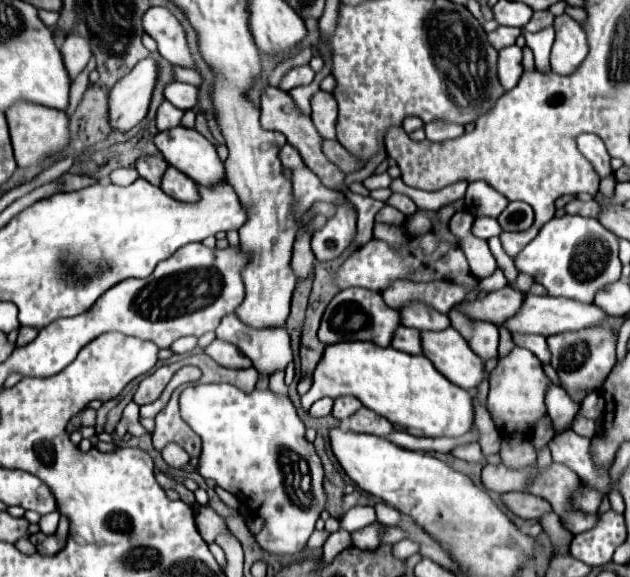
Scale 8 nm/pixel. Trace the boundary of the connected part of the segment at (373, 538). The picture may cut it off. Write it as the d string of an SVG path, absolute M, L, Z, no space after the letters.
M378 523L371 524L351 533L352 545L360 550L375 550L381 544Z

